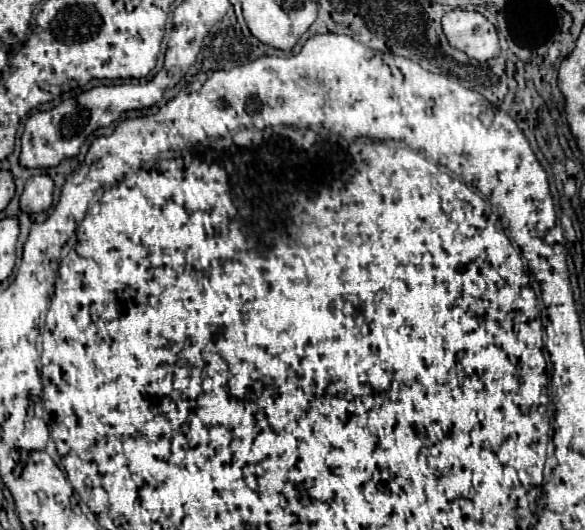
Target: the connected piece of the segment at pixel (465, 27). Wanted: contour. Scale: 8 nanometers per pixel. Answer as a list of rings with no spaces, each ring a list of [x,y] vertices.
[[[450,10],[442,16],[442,28],[452,48],[462,50],[474,60],[486,62],[498,56],[498,34],[482,14],[468,10]]]

